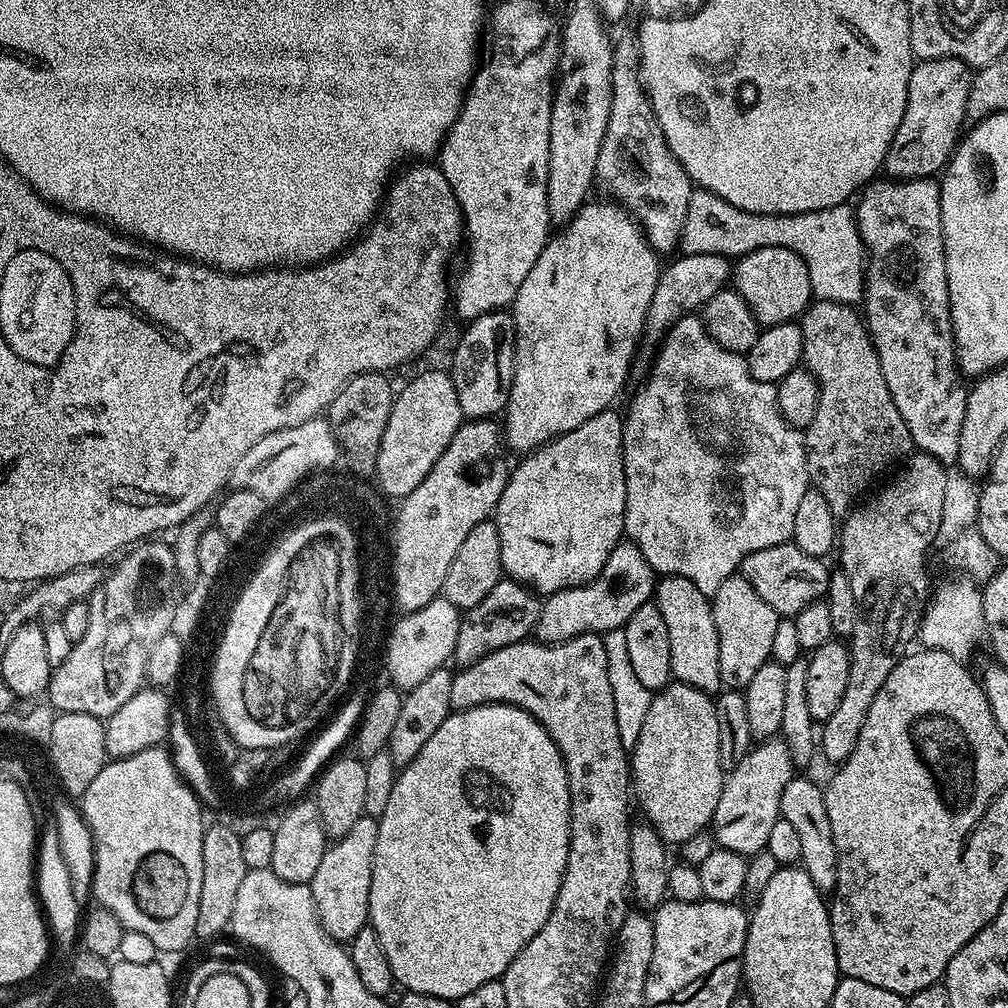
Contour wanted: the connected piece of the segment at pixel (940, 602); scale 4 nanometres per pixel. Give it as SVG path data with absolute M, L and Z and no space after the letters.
M959 574L953 580L948 580L940 589L935 589L930 603L924 609L924 619L918 629L918 640L924 648L942 650L954 658L967 661L968 655L975 650L986 636L984 611L982 602L984 593L981 585L967 574Z

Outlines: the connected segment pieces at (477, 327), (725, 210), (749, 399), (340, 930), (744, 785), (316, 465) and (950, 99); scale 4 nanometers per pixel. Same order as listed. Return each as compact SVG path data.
M497 310L467 321L464 333L452 352L450 375L458 390L458 406L468 420L482 420L503 413L512 385L512 362L516 347L516 327L511 311Z
M696 188L690 194L690 206L686 210L686 222L678 245L683 255L718 254L739 258L766 246L794 250L794 254L806 262L816 300L853 306L863 301L866 249L851 203L830 206L826 210L810 210L806 214L771 216L738 210L738 206L730 206L730 202L718 198L718 194L707 192L705 188Z
M689 314L680 317L660 341L655 349L656 361L644 380L644 385L632 396L628 404L628 416L623 417L624 433L622 450L624 451L624 473L626 474L626 510L624 511L624 531L627 539L636 543L650 566L658 574L690 578L698 590L709 598L722 586L726 578L737 575L739 566L754 550L766 550L766 546L778 546L791 541L794 530L794 517L802 494L810 486L808 479L808 447L804 445L804 432L793 424L788 424L780 413L776 401L776 385L770 382L758 382L748 369L748 361L739 352L723 348L706 330L699 315Z
M362 815L344 836L329 843L322 863L310 881L312 897L320 924L341 942L351 942L354 934L369 923L368 903L370 902L370 882L374 866L374 846L378 842L378 819Z
M768 738L757 743L737 764L731 765L725 775L722 798L718 798L718 810L714 810L710 825L715 843L749 858L767 849L770 830L774 830L774 822L781 819L782 790L786 790L793 778L792 755L783 738Z
M327 419L307 420L298 426L274 430L274 434L266 434L266 438L258 438L258 442L238 458L230 484L232 488L246 488L254 490L254 494L262 494L265 502L280 500L299 480L307 481L313 472L328 470L341 456L340 442Z
M953 56L913 63L906 110L894 134L894 142L890 142L888 147L888 157L884 160L883 171L889 177L935 177L943 173L966 124L966 102L973 75L973 69L966 62Z

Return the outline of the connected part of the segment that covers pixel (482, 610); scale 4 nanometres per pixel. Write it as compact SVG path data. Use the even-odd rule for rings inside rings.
M502 578L477 606L470 608L461 617L453 661L458 662L459 667L464 667L502 646L527 639L540 620L542 605L541 597L527 585L511 578Z

